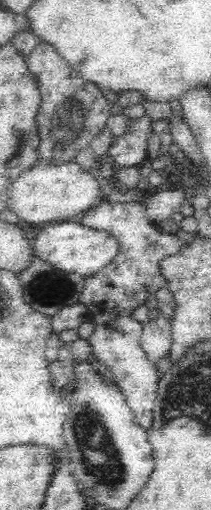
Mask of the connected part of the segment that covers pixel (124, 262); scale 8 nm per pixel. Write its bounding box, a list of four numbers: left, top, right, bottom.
[77,201,182,430]

